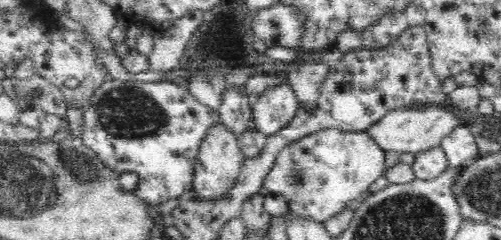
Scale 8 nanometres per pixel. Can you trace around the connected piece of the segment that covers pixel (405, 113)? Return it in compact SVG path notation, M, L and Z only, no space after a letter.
M422 105L414 107L403 107L389 111L383 115L373 126L367 127L361 132L365 132L373 141L375 147L384 153L393 151L395 153L417 154L433 147L438 147L445 135L461 122L453 113L445 111L440 105Z

